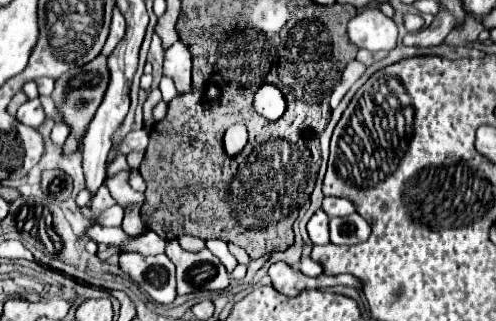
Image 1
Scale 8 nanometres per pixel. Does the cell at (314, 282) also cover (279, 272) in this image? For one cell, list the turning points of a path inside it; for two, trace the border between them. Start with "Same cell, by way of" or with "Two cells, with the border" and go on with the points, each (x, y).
Same cell, by way of (297, 277)

